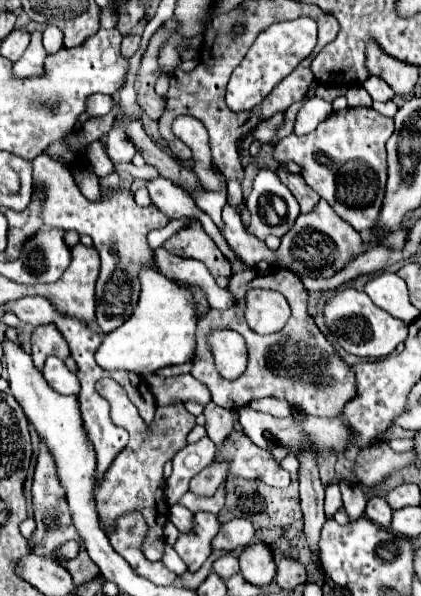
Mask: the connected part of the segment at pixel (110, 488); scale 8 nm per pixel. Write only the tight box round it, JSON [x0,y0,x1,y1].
[95,378,195,560]

